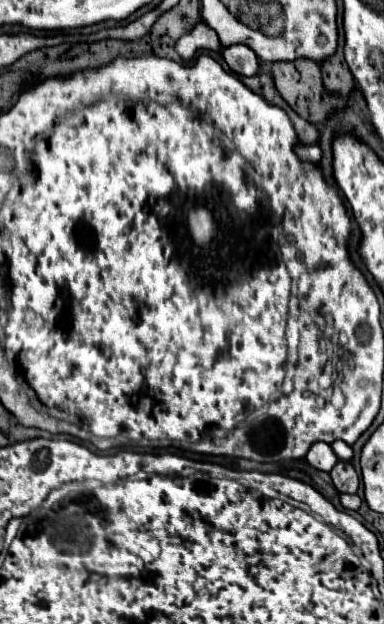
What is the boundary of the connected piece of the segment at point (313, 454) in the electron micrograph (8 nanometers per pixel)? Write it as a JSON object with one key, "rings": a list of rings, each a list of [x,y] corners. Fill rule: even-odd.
{"rings":[[[324,442],[312,444],[312,448],[306,454],[306,460],[308,460],[310,466],[314,466],[318,470],[324,470],[324,472],[330,472],[334,468],[334,464],[338,462],[334,450],[328,444],[324,444]]]}

